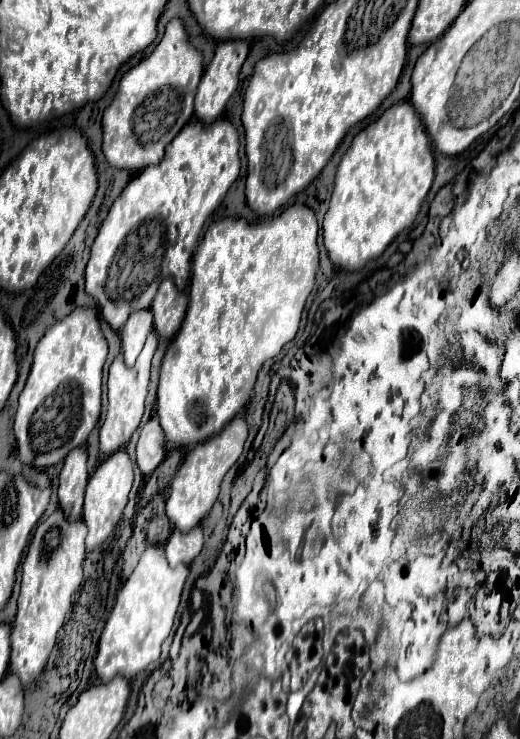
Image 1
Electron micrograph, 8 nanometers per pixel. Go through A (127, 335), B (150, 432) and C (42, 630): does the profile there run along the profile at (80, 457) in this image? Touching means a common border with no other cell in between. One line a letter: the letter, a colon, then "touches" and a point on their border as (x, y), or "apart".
A: apart
B: apart
C: touches (67, 516)

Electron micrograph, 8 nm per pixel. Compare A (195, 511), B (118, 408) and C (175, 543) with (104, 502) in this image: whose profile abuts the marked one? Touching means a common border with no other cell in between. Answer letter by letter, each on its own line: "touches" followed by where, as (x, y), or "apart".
A: apart
B: touches (112, 453)
C: apart

